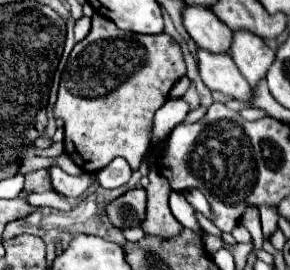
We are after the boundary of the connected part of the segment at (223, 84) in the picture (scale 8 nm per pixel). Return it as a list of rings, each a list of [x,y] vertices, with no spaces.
[[[198,48],[198,70],[200,78],[210,90],[218,90],[236,100],[248,100],[252,96],[252,88],[244,78],[240,78],[240,70],[232,66],[232,58],[228,52],[210,52]]]

